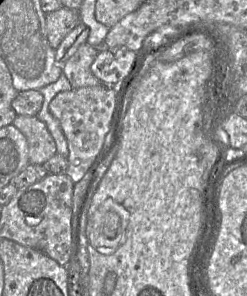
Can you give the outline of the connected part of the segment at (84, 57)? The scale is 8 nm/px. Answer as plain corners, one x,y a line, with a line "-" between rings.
86,42
80,45
76,52
66,61
63,67
63,73
72,88
77,89
102,84
91,72
91,65
98,51
97,48

